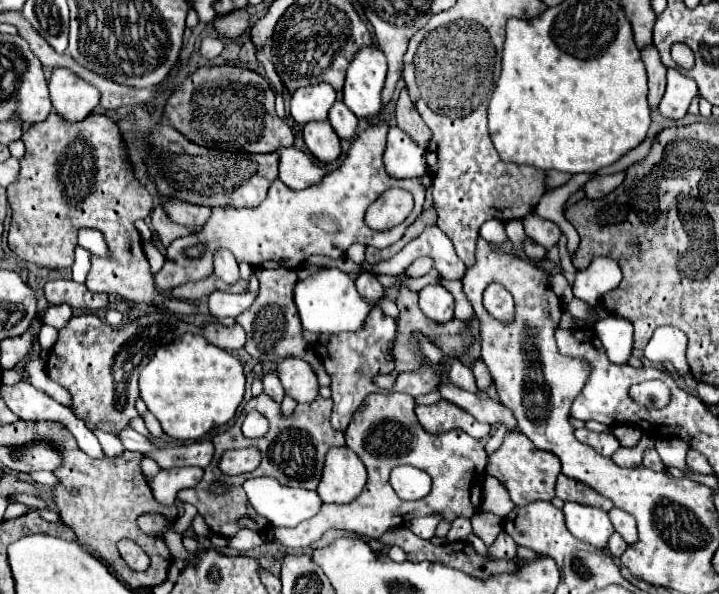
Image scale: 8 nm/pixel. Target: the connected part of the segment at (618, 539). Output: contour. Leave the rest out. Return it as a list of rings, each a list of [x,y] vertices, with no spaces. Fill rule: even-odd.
[[[613,533],[613,535],[609,537],[607,549],[609,549],[609,553],[611,553],[613,557],[621,557],[621,555],[623,555],[623,551],[627,549],[627,543],[623,541],[623,537],[621,537],[619,533]]]

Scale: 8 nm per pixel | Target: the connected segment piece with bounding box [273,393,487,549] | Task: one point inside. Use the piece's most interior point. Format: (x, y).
(385, 433)

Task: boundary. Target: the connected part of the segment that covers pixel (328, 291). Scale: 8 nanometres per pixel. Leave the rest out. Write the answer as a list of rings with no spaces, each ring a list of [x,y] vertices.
[[[321,267],[307,279],[297,281],[293,287],[293,297],[299,309],[303,329],[313,333],[327,333],[327,335],[343,331],[355,333],[363,329],[363,323],[373,309],[373,305],[369,305],[369,301],[357,293],[355,279],[339,271],[337,267]]]

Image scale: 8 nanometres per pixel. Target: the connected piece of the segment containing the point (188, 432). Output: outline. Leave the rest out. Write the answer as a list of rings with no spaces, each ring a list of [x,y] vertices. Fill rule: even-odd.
[[[187,333],[181,341],[157,349],[139,377],[139,391],[169,437],[193,441],[233,419],[243,401],[245,373],[237,357],[211,345],[203,335]]]

